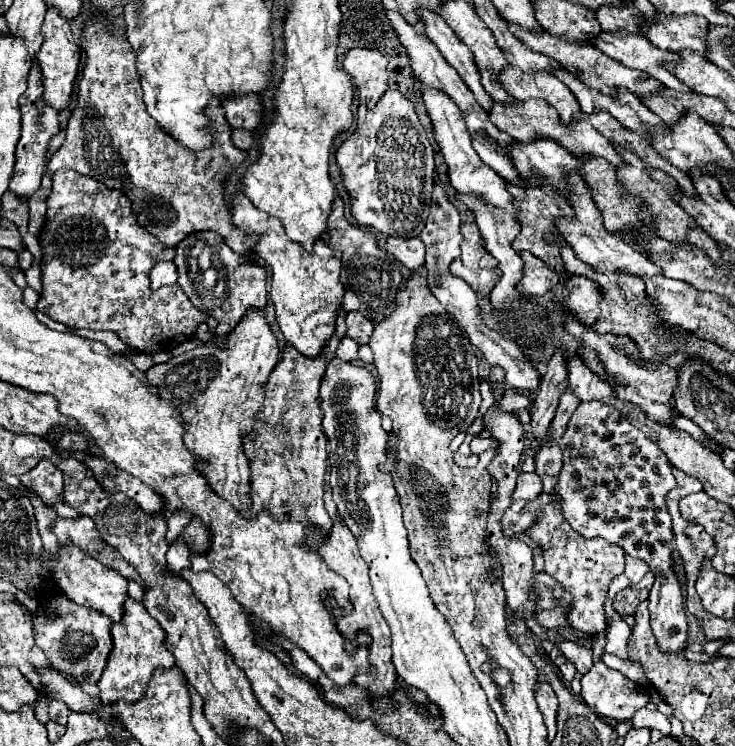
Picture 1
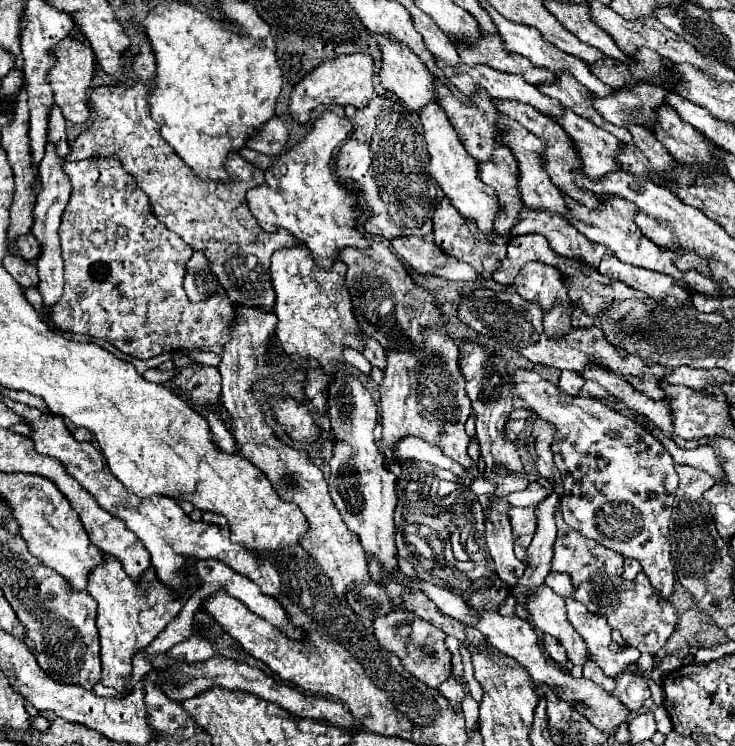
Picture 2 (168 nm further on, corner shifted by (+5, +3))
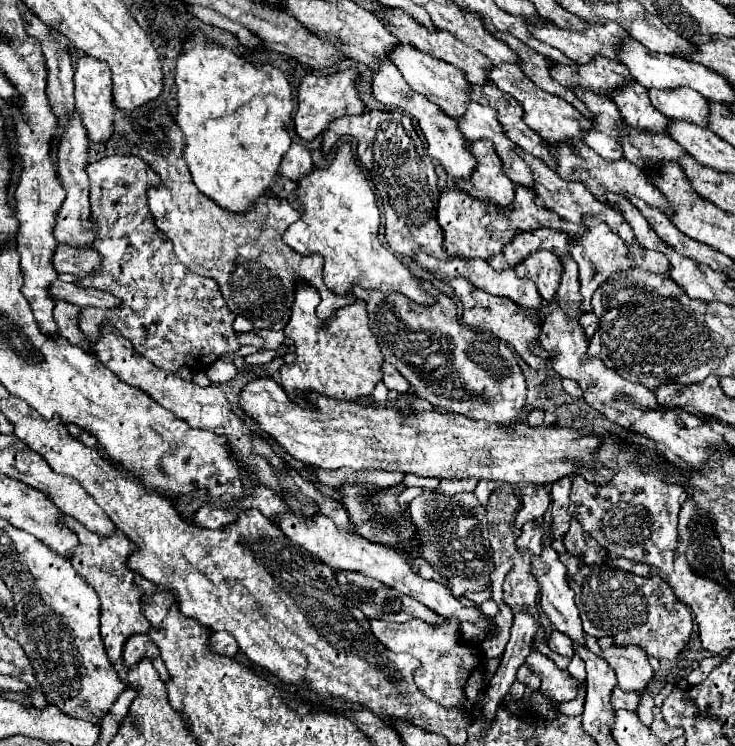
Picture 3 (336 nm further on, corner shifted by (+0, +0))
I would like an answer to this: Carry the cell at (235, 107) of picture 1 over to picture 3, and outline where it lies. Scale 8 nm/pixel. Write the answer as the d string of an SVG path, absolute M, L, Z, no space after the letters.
M293 143L283 157L283 163L279 165L279 173L291 181L297 181L301 175L311 171L311 153L307 147Z

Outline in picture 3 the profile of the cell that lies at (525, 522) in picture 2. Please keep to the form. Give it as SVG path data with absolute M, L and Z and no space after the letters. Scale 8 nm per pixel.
M543 545L543 553L541 553L539 557L533 557L531 565L533 565L533 575L535 575L537 583L539 583L539 603L541 603L541 609L545 611L545 615L549 617L549 621L553 623L553 627L555 627L557 631L569 635L575 643L585 645L579 611L577 611L577 607L575 607L573 591L571 591L571 587L567 585L567 573L565 573L563 563L559 563L557 551L555 551L553 547Z

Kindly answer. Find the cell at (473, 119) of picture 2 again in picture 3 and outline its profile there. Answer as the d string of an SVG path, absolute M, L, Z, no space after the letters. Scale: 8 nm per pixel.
M397 45L389 57L401 71L401 75L405 77L405 81L421 95L425 95L427 99L431 99L433 103L437 103L449 117L459 119L459 115L463 115L463 107L467 107L467 103L471 101L471 83L467 83L463 71L459 71L457 67L443 63L419 49L415 49L413 45Z

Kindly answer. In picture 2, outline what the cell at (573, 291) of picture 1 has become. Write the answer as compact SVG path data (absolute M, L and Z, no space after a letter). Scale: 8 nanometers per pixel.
M528 262L514 278L514 286L524 300L542 304L542 310L550 310L556 300L568 304L564 274L544 262Z

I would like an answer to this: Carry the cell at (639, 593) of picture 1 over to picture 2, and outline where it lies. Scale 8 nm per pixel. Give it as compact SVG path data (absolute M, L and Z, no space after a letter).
M640 572L634 580L624 580L622 576L594 576L576 588L574 598L580 600L592 614L604 616L612 628L618 628L628 646L634 646L640 652L648 652L652 656L664 646L678 622L678 612L674 606L658 596L644 572Z

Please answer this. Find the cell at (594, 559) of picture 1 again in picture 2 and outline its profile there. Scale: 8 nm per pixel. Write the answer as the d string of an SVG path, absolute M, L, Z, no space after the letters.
M560 512L556 516L558 526L558 538L554 542L554 558L552 558L552 570L554 572L566 572L572 576L574 586L588 580L594 574L600 576L622 576L622 556L614 550L602 548L602 544L594 544L594 540L586 540L580 532L574 532L568 524L564 524Z

